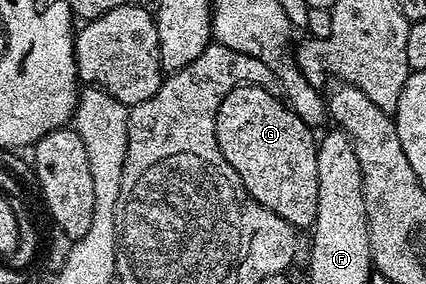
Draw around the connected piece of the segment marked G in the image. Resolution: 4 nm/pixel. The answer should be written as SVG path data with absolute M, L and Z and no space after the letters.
M242 84L229 92L224 102L220 102L220 110L216 114L216 142L228 166L232 166L236 174L240 174L240 182L244 182L248 194L252 194L252 198L256 198L260 206L272 210L272 214L280 214L280 218L284 218L284 222L288 222L296 230L309 229L313 225L318 197L318 140L312 129L297 117L290 105L260 86Z

